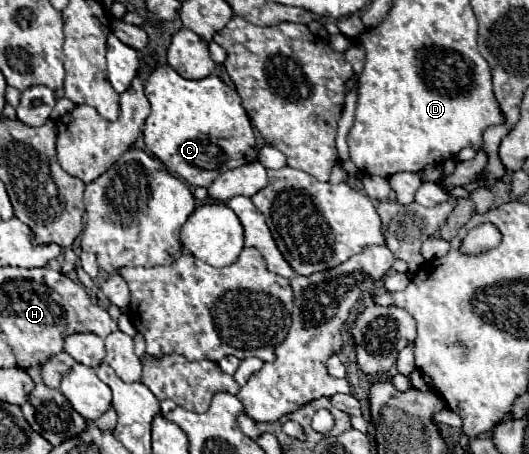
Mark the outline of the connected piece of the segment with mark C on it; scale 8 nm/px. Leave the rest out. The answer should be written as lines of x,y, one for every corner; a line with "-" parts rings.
165,64
147,78
145,96
151,102
151,114
143,128
145,144
169,172
175,172
189,184
207,188
223,170
233,170
259,158
255,132
241,98
219,76
187,80

